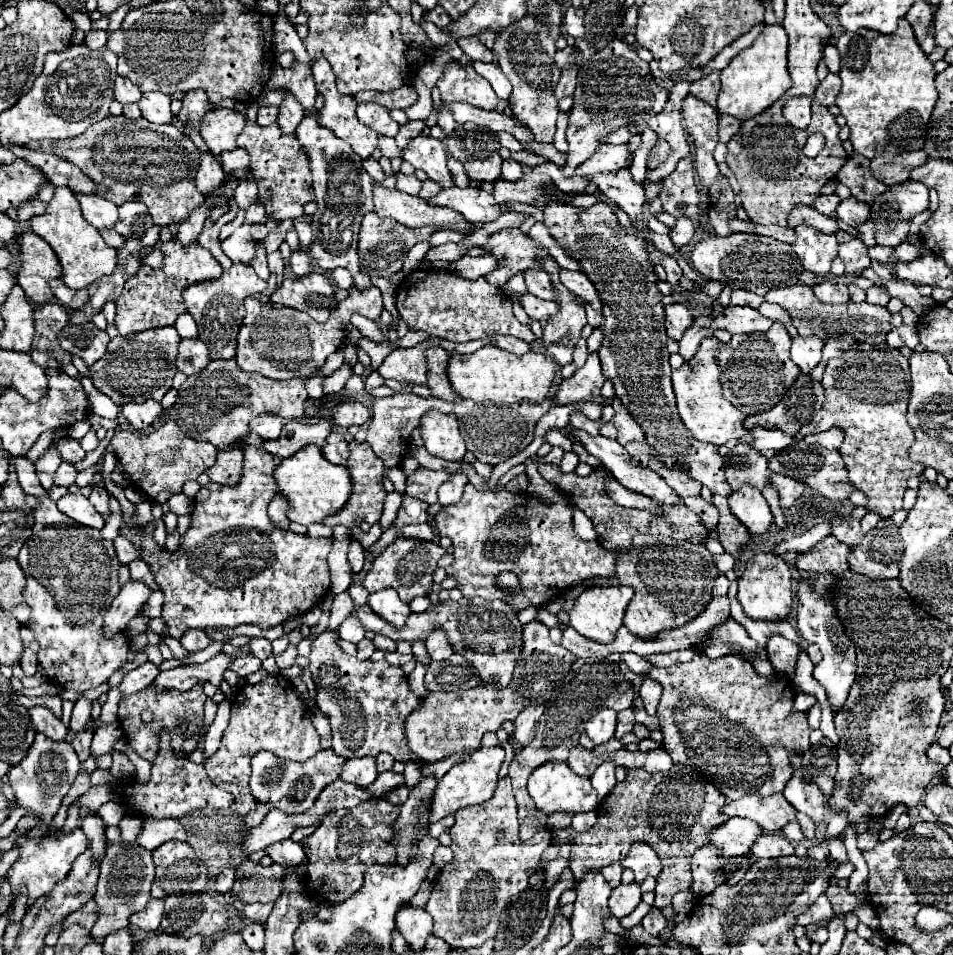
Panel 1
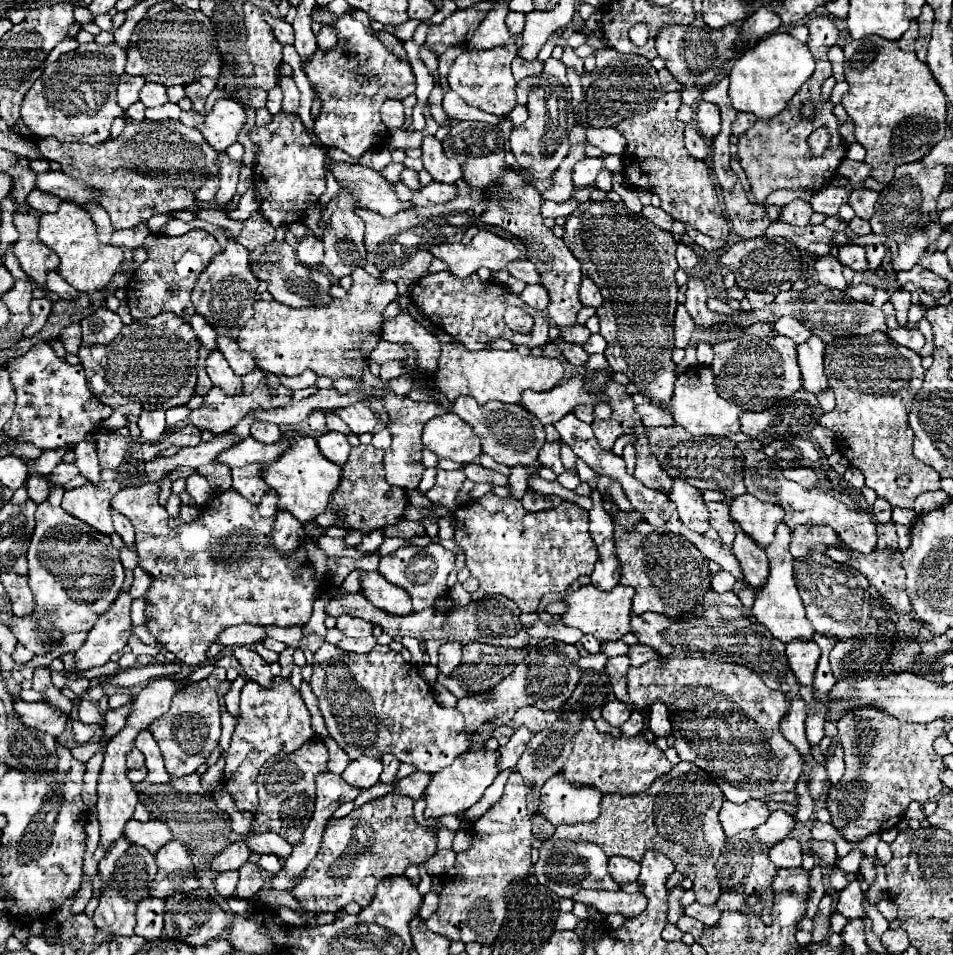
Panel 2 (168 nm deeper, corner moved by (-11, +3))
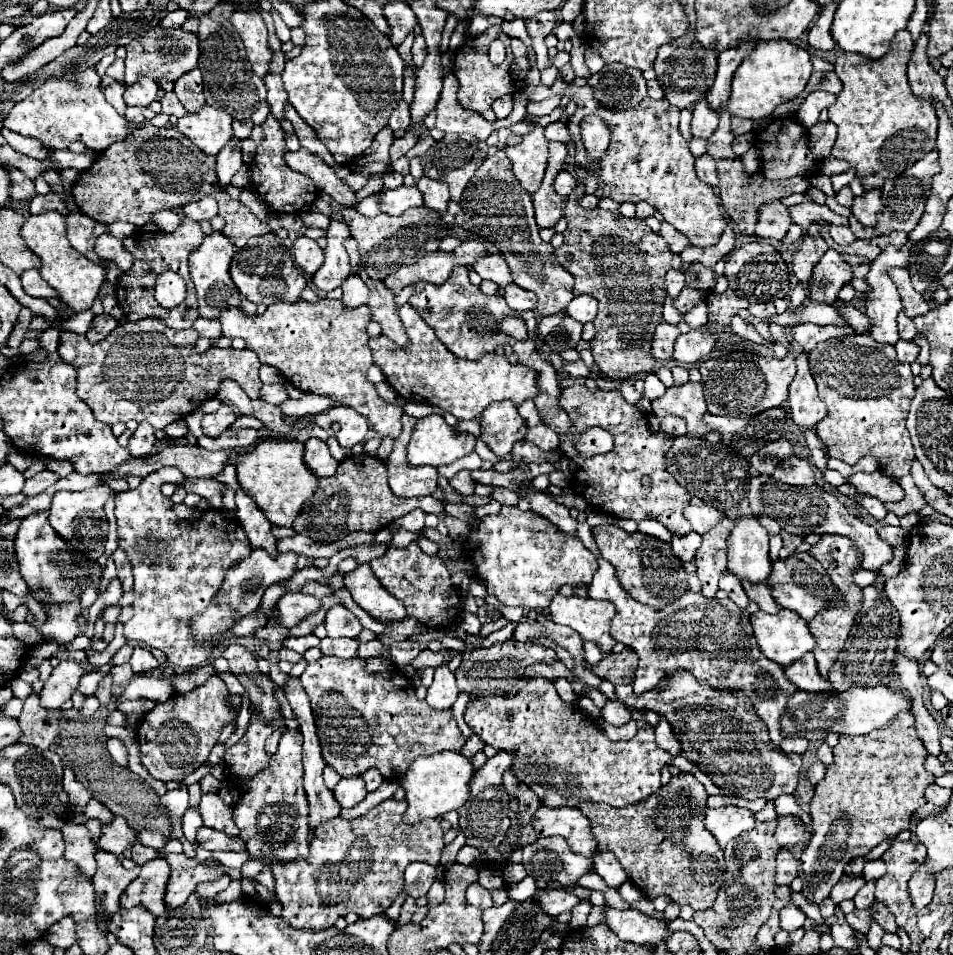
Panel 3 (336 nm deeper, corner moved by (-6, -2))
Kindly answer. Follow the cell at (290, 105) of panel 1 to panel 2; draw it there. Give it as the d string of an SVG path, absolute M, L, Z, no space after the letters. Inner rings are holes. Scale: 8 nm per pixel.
M283 77L279 81L279 87L283 89L283 111L287 111L287 115L297 115L301 93L299 93L295 81L289 77Z

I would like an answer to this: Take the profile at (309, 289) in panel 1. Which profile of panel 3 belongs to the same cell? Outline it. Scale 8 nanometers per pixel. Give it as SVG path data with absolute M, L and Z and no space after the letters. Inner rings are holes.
M274 232L250 238L244 248L234 252L234 258L230 262L230 276L244 300L264 306L270 306L272 302L278 300L296 302L300 298L300 292L306 288L304 274L300 272L298 266L294 266L294 260L288 248L284 246L284 240L280 240Z

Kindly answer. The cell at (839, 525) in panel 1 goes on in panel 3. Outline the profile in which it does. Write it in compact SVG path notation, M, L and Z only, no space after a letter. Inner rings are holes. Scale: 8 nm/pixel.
M762 474L758 478L752 478L748 498L750 498L750 508L754 510L754 514L766 514L766 516L778 520L778 524L790 534L798 534L798 536L840 534L840 536L848 536L864 552L864 560L862 560L864 570L878 570L882 564L892 562L894 550L888 542L884 542L878 536L876 528L868 526L862 520L858 520L856 516L848 514L848 510L844 508L844 504L836 496L824 492L818 486L810 486L810 488L786 486L786 484L776 482L774 478Z

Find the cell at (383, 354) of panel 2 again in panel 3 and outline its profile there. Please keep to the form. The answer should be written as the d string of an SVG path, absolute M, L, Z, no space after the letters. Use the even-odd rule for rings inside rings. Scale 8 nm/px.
M404 304L398 310L400 320L406 326L410 344L396 346L386 336L376 336L368 340L374 354L374 364L380 366L390 386L408 402L426 402L446 410L460 420L478 420L484 408L492 402L512 400L520 406L524 400L536 396L536 372L522 364L510 364L506 356L486 354L480 360L462 360L454 356L434 334L434 330L418 316L418 312Z

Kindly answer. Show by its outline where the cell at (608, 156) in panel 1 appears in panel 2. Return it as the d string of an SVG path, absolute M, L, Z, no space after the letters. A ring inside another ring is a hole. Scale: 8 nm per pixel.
M585 157L583 161L579 161L575 165L575 169L573 169L575 187L589 187L589 185L593 185L603 165L605 165L603 157Z

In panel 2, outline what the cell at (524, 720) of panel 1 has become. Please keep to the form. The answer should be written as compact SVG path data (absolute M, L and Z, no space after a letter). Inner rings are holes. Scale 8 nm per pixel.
M519 727L513 737L509 739L507 745L499 747L499 753L501 753L501 759L499 759L499 771L505 771L505 769L513 769L517 765L517 759L523 755L523 751L527 749L527 743L531 741L533 733L527 731L527 727Z

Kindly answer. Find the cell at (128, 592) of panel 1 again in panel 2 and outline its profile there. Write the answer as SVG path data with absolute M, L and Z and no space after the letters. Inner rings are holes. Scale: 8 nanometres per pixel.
M121 593L115 599L115 603L99 617L95 627L89 631L87 641L75 655L79 671L105 665L111 659L111 655L123 651L133 627L129 617L131 603L133 603L131 595Z

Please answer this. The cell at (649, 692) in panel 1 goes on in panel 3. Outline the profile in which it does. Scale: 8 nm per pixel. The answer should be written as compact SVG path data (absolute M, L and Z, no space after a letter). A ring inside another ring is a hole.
M662 718L660 724L658 724L658 728L656 728L656 744L658 744L662 750L670 752L672 756L682 754L682 748L680 748L680 744L678 744L674 732L672 732L672 726L668 724L666 718Z

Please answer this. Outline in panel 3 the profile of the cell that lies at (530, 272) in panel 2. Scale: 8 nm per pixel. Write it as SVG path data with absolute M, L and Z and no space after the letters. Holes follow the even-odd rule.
M490 254L490 256L484 256L482 260L474 262L474 268L478 272L478 276L486 278L486 280L492 280L500 286L506 286L512 282L512 276L510 276L510 270L504 262L504 258L500 254Z

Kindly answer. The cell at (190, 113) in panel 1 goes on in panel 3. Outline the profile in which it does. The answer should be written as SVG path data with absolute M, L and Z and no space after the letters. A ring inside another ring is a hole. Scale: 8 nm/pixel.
M194 68L194 70L186 72L186 76L178 78L174 82L174 92L188 112L198 112L204 106L200 68Z

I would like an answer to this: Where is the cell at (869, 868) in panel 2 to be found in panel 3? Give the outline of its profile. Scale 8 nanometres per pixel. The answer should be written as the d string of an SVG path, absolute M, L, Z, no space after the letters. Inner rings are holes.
M872 904L872 918L886 930L886 932L898 932L898 926L894 922L894 916L884 904Z

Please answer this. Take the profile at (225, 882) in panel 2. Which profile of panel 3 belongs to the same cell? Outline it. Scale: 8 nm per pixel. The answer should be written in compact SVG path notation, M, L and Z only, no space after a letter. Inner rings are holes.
M220 876L220 878L218 878L218 880L214 880L214 882L198 884L196 894L198 894L200 898L212 898L212 896L216 896L218 892L226 890L226 888L228 888L228 884L230 884L230 876Z

